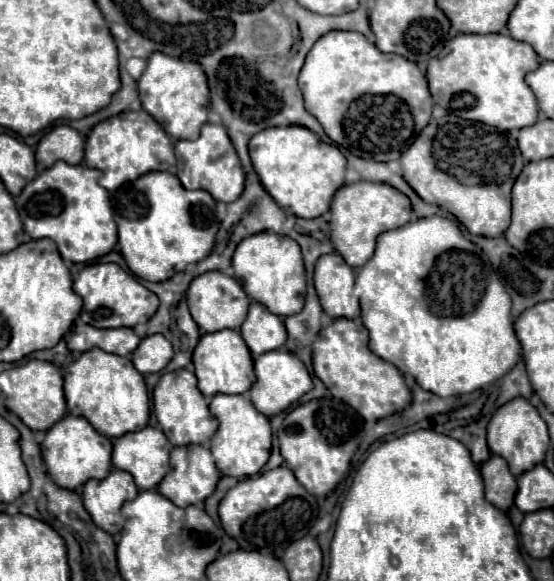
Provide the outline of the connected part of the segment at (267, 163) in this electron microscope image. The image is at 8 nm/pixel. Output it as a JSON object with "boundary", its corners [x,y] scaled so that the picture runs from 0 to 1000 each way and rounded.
{"boundary":[[[498,217],[458,231],[448,244],[451,272],[480,330],[505,358],[538,375],[574,375],[592,365],[603,330],[621,317],[625,272],[549,217]]]}

